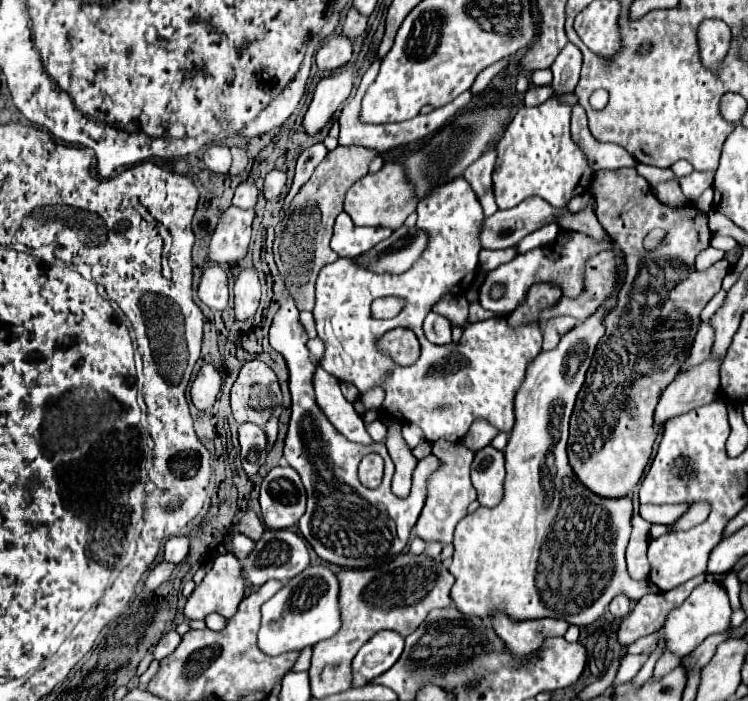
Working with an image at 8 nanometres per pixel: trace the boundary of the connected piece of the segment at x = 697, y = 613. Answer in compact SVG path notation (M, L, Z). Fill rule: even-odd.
M704 581L700 585L700 591L692 591L690 597L670 615L670 629L676 637L676 641L680 641L682 645L668 645L668 649L678 657L692 653L708 635L726 631L730 627L730 615L732 615L732 607L730 607L726 589L716 581L712 581L712 583Z

